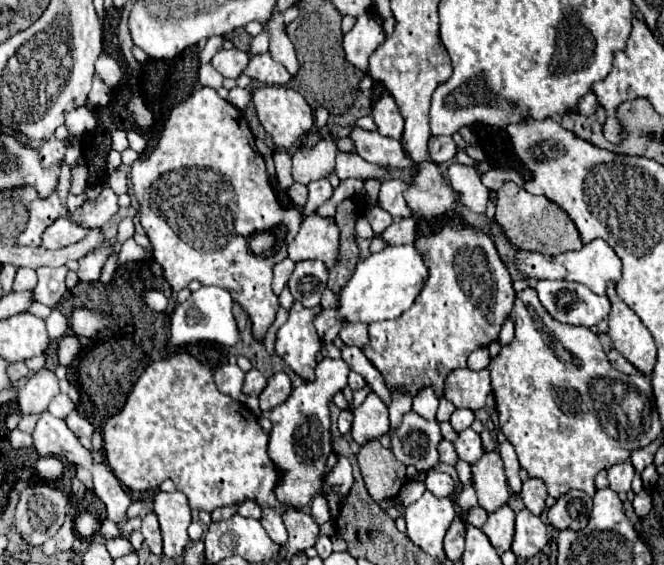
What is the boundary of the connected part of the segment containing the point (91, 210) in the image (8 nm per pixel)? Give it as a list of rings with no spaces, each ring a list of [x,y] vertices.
[[[105,188],[103,194],[95,202],[83,206],[83,218],[77,218],[77,212],[69,214],[69,218],[75,220],[77,224],[85,222],[83,226],[103,226],[111,216],[117,214],[117,210],[119,210],[117,194],[111,192],[109,188]]]

